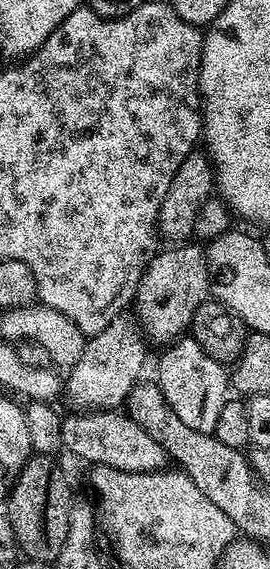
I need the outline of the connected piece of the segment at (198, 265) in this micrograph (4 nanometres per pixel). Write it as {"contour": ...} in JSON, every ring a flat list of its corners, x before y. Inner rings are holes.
{"contour":[[171,244,168,250,160,249,139,281,133,310,152,343,167,344,178,339,190,327,197,304,208,301,211,277,206,249,199,244,189,245]]}

